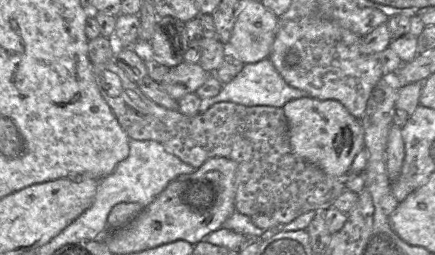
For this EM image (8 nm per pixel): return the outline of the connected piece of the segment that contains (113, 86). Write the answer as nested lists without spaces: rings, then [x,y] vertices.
[[[114,60],[93,64],[93,74],[102,97],[130,138],[160,142],[170,153],[196,169],[213,157],[225,157],[235,161],[238,165],[235,177],[235,208],[241,214],[249,217],[263,214],[275,220],[277,225],[284,225],[308,211],[325,211],[345,189],[344,178],[329,175],[317,165],[299,158],[292,152],[288,123],[282,107],[218,102],[205,112],[187,116],[178,110],[158,105],[145,96],[138,84],[130,80]]]

